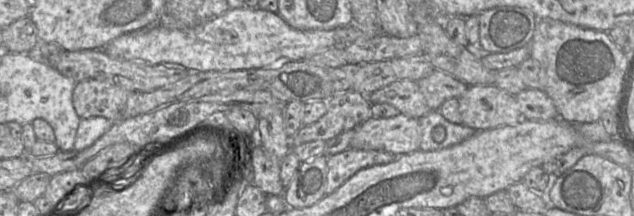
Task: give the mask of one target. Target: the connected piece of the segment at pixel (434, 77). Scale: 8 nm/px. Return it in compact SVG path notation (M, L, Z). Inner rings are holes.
M439 70L417 83L431 111L437 111L449 99L460 98L468 89L463 82Z

